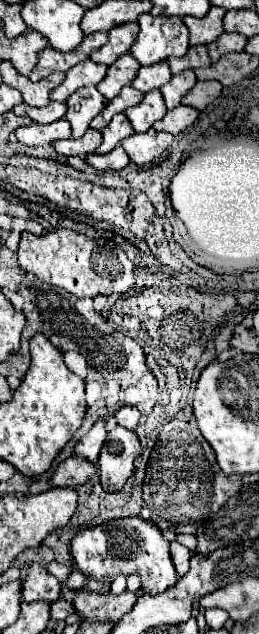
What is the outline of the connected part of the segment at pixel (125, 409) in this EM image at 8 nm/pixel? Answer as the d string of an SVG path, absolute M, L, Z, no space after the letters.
M122 406L116 412L118 424L124 426L124 428L128 428L128 430L136 430L138 428L138 418L140 418L140 412L134 406Z

